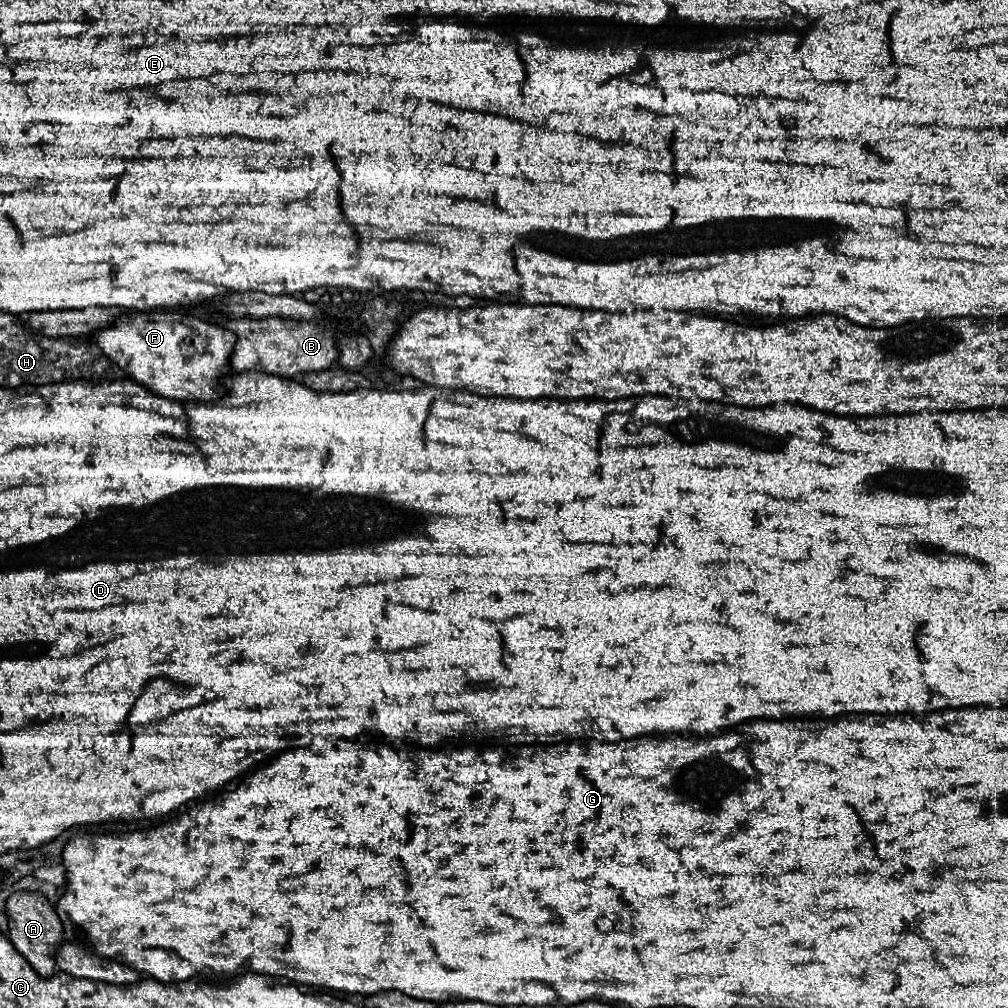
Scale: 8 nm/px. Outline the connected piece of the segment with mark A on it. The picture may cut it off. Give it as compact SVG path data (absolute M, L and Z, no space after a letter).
M15 891L7 899L7 917L9 917L9 939L15 945L15 949L31 963L31 967L39 975L53 975L55 973L55 961L53 951L59 947L63 939L63 923L47 897L43 893L33 891Z

